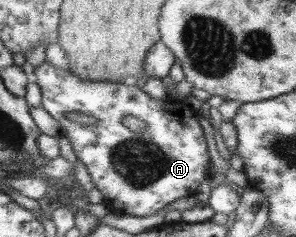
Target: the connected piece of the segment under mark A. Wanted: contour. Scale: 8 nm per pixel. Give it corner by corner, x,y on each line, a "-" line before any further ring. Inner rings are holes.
47,60
33,68
35,83
41,93
40,105
47,114
59,123
58,136
65,137
72,146
77,160
84,164
85,170
91,177
103,199
106,200
113,214
135,217
147,217
165,208
179,198
191,198
197,193
200,183
210,179
206,174
208,152
203,130
199,125
200,113
190,105
179,100
154,99
141,89
139,84
121,84
111,81
83,81
69,73
69,70
57,70
-
67,112
82,112
95,118
91,124
78,124
65,118
-
123,116
133,116
145,122
145,129
131,131
122,123

